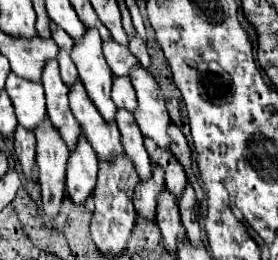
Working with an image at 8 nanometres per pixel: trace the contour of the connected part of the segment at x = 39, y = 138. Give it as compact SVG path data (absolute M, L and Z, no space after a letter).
M46 117L40 127L36 127L36 165L38 181L42 185L42 205L48 217L56 217L64 197L64 179L68 163L68 147L60 133L52 127L52 121Z

